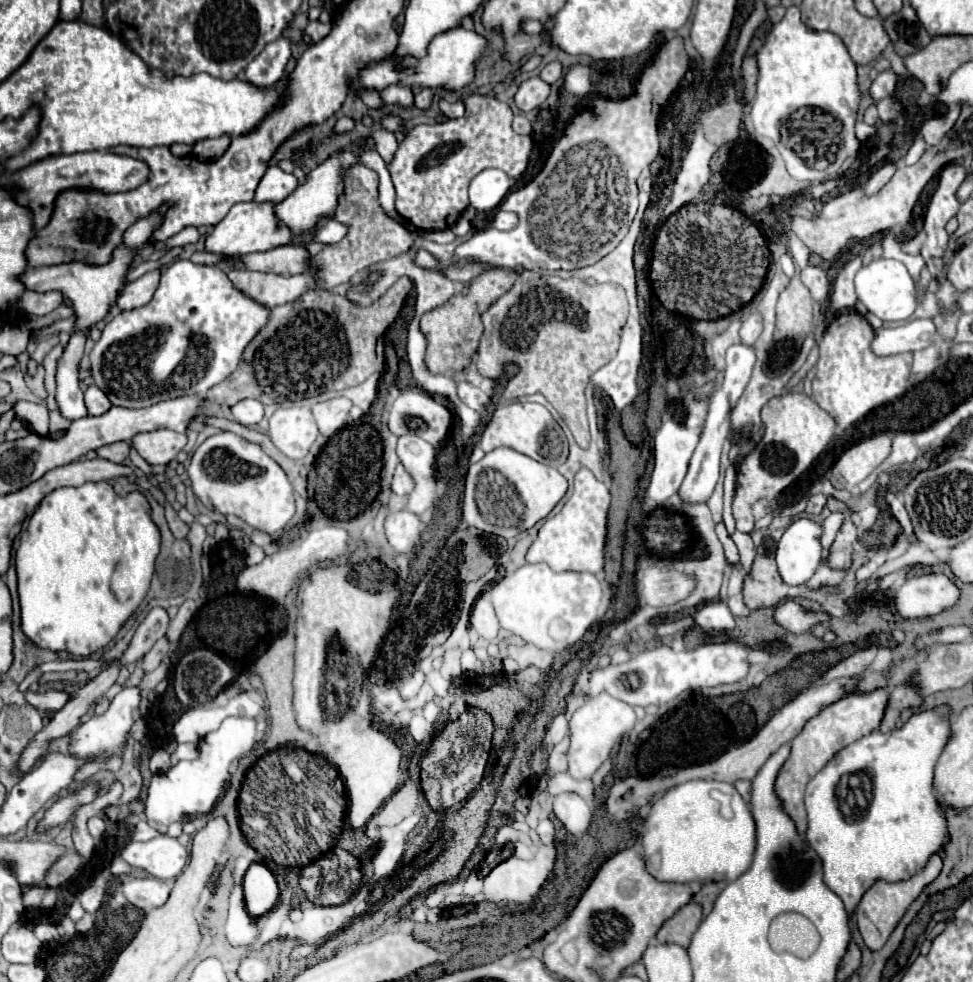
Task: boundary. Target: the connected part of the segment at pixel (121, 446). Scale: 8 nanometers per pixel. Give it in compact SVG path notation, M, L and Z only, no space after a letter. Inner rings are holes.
M114 442L114 444L102 446L102 448L96 450L98 458L104 458L104 460L110 460L110 462L116 462L116 464L122 464L128 458L128 452L130 452L128 442Z

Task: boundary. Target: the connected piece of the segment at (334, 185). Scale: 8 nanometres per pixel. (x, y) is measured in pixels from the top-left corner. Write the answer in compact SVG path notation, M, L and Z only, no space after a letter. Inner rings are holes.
M342 150L336 156L330 156L326 162L322 162L316 170L312 170L306 180L296 188L296 192L292 196L288 196L286 200L278 202L278 218L292 230L292 234L302 236L306 232L310 232L316 222L320 218L328 218L334 214L334 204L338 204L338 192L342 192L342 172L344 168L348 168L350 164L360 162L350 150Z

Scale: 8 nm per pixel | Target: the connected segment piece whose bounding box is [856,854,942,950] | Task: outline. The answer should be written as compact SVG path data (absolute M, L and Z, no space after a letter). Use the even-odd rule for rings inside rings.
M932 854L932 856L928 858L926 866L924 866L918 874L914 874L912 878L900 880L900 882L876 880L874 886L870 886L870 888L864 892L860 904L856 906L856 922L858 922L860 934L862 934L862 938L864 938L864 942L866 942L866 946L868 946L870 950L880 950L880 948L886 944L886 940L890 938L890 934L892 934L892 930L896 928L896 924L900 922L900 918L906 914L908 906L910 906L910 904L920 896L920 892L940 874L940 870L942 870L942 856L940 856L940 854Z

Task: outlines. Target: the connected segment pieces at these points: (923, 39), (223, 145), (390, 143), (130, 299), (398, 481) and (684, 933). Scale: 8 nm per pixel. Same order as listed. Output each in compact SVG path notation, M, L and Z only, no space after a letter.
M908 6L908 10L902 10L894 16L890 16L886 20L886 30L890 34L890 40L896 48L896 52L902 58L906 58L930 44L930 36L922 28L912 6Z
M220 136L220 138L210 138L210 140L202 140L194 146L194 154L202 160L216 160L218 156L222 156L222 152L226 152L230 144L228 136Z
M372 130L370 132L370 138L374 140L374 150L384 158L384 162L390 162L396 148L398 148L398 142L396 142L396 136L394 132L386 132L386 130Z
M160 268L146 272L144 276L140 276L138 280L130 282L124 288L122 300L118 300L118 308L130 310L130 308L140 308L142 304L148 304L152 300L152 294L156 292L158 284L160 284Z
M402 464L396 468L394 472L394 480L392 480L392 492L398 494L398 496L404 496L408 494L410 490L414 488L414 482L410 480L410 474L402 468Z
M690 900L686 906L682 906L672 918L668 918L662 928L656 934L658 942L672 942L688 948L692 934L696 932L698 924L702 920L702 906L694 900Z

